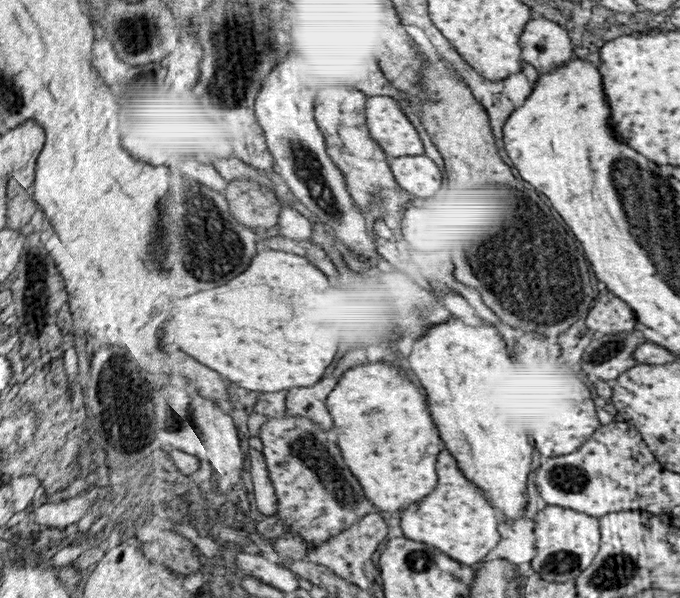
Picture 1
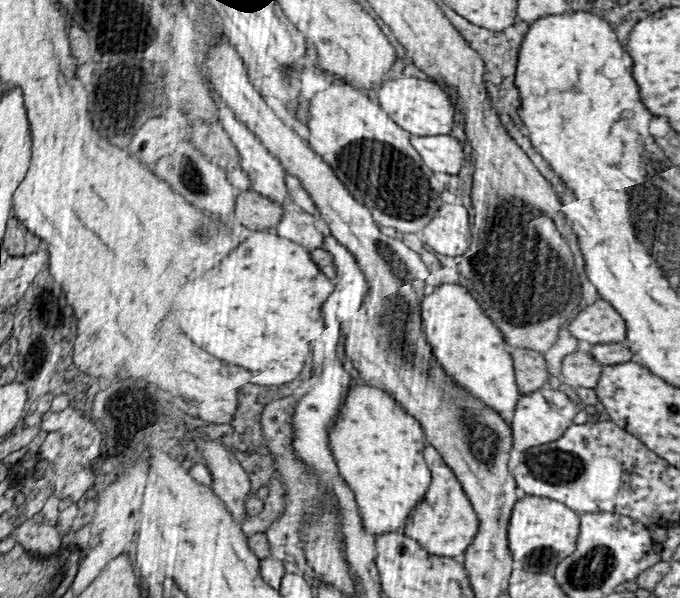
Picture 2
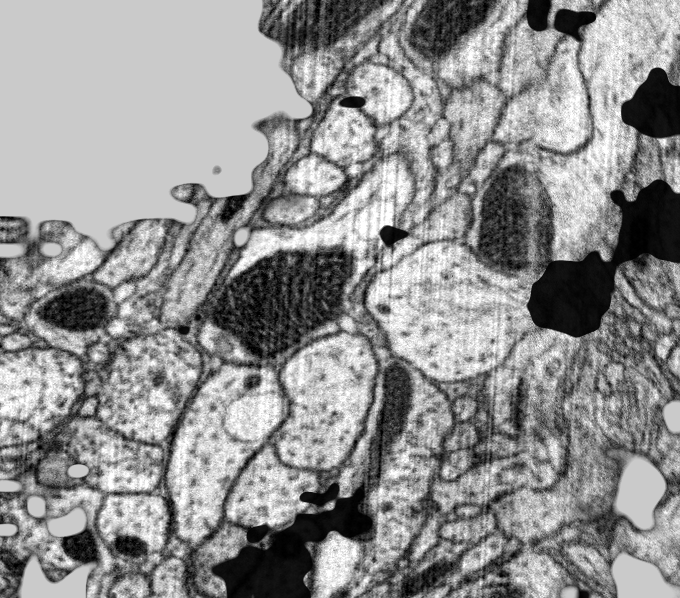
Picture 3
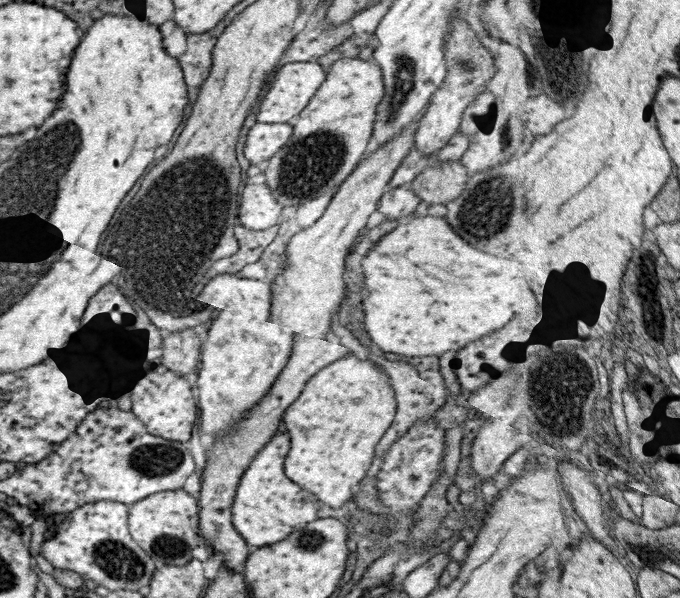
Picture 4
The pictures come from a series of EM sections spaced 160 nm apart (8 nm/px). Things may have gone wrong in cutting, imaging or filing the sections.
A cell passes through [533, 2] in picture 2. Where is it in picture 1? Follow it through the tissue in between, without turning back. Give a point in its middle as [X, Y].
[544, 43]

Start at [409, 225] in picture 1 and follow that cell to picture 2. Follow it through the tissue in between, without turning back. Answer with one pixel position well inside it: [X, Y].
[450, 233]

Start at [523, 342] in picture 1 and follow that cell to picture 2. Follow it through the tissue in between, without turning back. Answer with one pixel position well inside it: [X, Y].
[531, 371]

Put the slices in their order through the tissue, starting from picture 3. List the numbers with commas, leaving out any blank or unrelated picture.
3, 1, 4, 2

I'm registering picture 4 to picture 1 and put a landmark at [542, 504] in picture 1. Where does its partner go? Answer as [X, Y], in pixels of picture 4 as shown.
[185, 489]

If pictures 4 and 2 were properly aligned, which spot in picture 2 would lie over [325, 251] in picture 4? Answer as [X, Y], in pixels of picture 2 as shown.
[371, 266]

